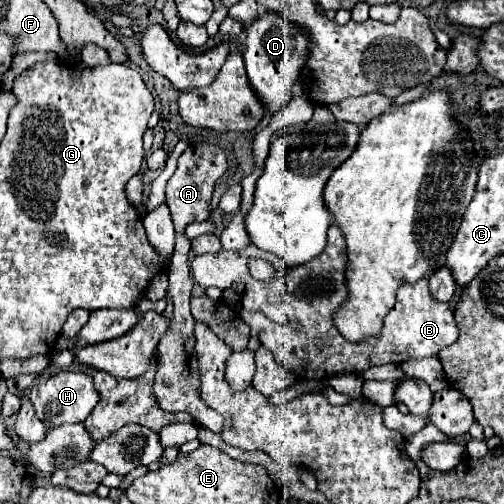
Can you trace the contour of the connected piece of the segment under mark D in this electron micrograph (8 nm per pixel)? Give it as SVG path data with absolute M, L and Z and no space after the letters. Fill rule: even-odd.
M264 14L250 28L244 30L246 34L246 50L244 50L244 64L248 82L254 88L254 94L258 100L262 100L262 106L268 114L282 112L288 102L292 100L292 86L296 84L302 64L308 56L308 40L304 32L296 26L290 26L280 14Z

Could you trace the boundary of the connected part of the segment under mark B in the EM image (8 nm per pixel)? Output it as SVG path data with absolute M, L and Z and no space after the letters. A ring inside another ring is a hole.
M332 224L328 228L328 244L324 252L320 252L314 260L300 266L286 266L280 258L270 252L256 248L254 244L246 246L246 250L228 252L226 250L226 270L220 268L216 274L220 278L234 280L234 286L242 298L242 320L250 326L250 334L260 340L264 348L268 348L276 360L296 376L296 380L328 380L330 374L360 374L372 366L382 366L388 362L402 364L410 358L436 356L442 348L454 344L458 340L458 328L454 322L454 314L448 304L436 302L430 296L428 280L420 280L416 284L402 284L398 288L396 306L384 318L384 328L380 338L368 338L360 344L348 342L338 334L332 322L334 310L346 300L346 244L340 228ZM262 258L268 260L276 274L270 280L256 280L248 272L248 260ZM266 302L280 302L286 308L288 322L274 324L260 314L260 306Z

